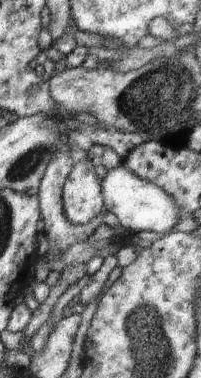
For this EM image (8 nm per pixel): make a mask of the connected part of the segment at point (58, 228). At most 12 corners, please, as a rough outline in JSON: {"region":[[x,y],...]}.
{"region":[[53,153],[37,196],[43,233],[60,252],[89,240],[103,220],[65,219],[62,189],[76,155]]}

